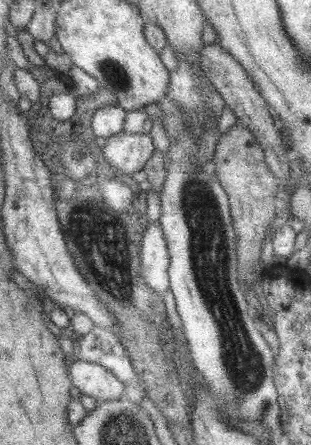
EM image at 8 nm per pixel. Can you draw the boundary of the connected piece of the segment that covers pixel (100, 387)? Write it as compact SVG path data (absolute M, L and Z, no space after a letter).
M75 358L70 362L70 375L74 386L78 388L81 394L91 396L100 403L124 398L126 384L101 364Z

